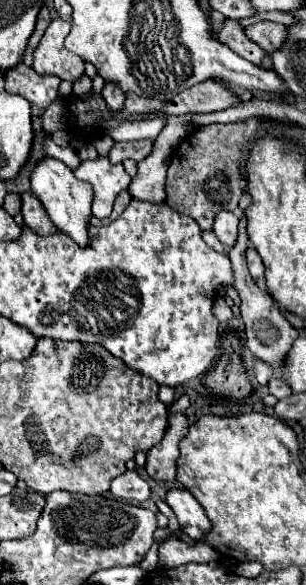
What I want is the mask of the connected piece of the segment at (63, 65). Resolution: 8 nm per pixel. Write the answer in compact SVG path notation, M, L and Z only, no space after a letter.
M61 18L49 24L33 56L33 70L37 74L51 74L69 82L75 82L83 76L85 62L77 54L67 52L63 46L69 30L71 24Z

